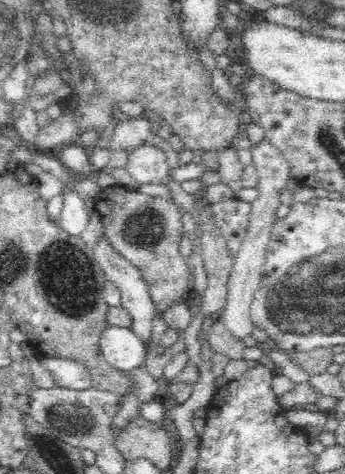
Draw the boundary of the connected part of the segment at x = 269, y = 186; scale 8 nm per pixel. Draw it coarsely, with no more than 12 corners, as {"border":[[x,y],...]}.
{"border":[[265,138],[250,148],[260,176],[246,238],[233,258],[217,319],[243,342],[280,196],[284,155]]}

